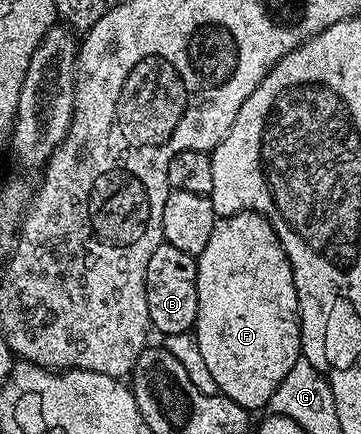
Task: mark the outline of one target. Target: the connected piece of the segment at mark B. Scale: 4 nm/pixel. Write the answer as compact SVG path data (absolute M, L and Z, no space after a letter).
M166 243L159 245L149 258L149 267L145 267L145 299L149 303L149 319L152 326L160 329L163 335L186 333L194 330L197 319L197 261L185 251Z

